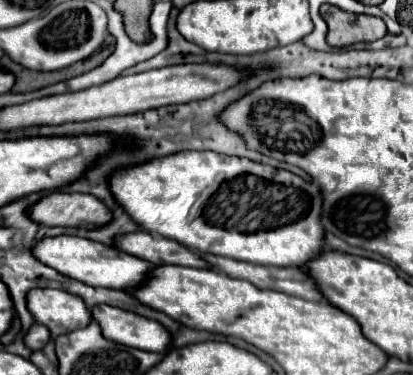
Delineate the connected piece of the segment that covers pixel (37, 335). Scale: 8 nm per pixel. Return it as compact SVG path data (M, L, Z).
M35 322L25 334L25 346L35 352L35 350L41 350L41 346L45 346L45 342L49 342L49 338L51 338L49 330L45 330L45 326Z

